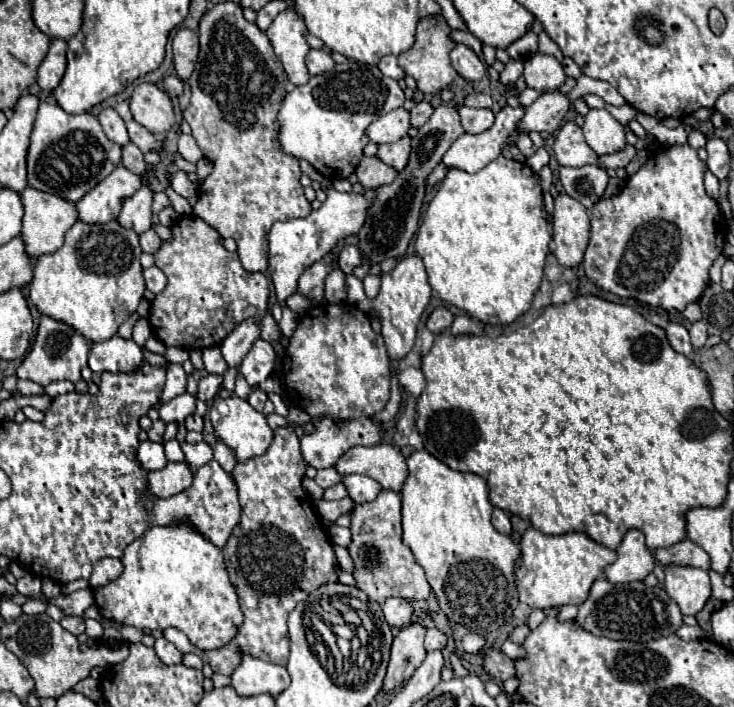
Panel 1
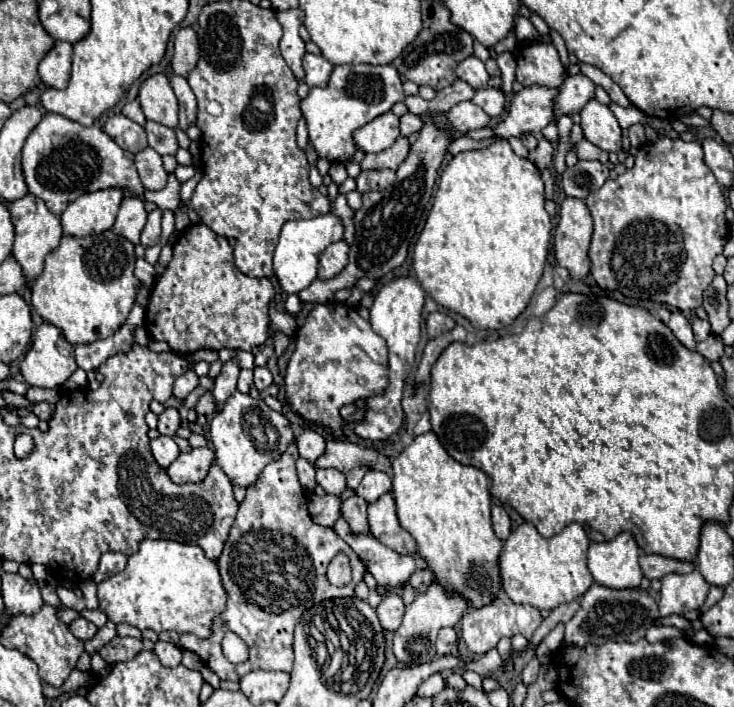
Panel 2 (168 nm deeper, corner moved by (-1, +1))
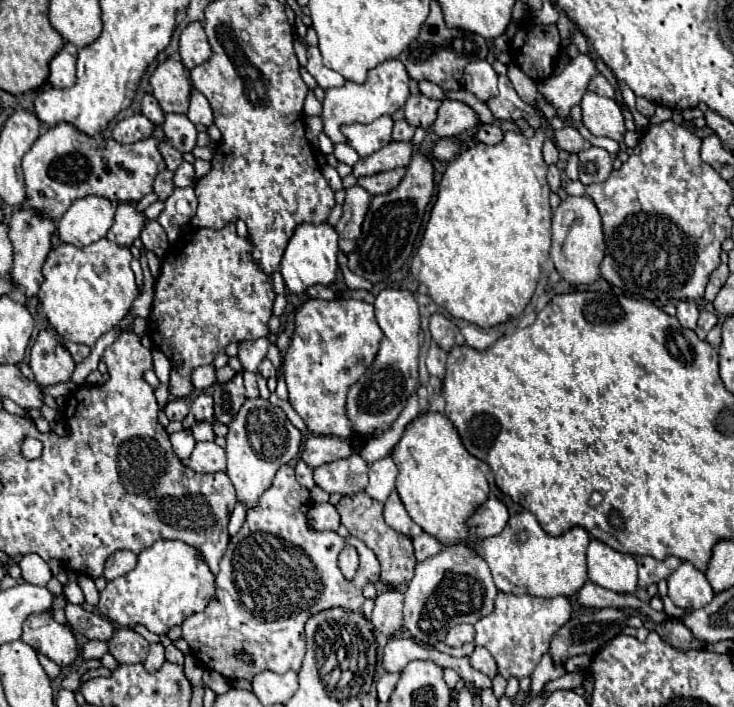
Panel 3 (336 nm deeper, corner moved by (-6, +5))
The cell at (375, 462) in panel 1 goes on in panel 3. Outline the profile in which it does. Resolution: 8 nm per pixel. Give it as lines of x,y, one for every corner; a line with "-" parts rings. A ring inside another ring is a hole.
310,435
304,441
304,447
302,447
302,455
300,457
302,457
302,461
310,469
314,469
314,467
320,467
324,463
330,463
330,461
336,461
336,459
344,459
344,457
348,457
352,453
354,453
352,447
344,439

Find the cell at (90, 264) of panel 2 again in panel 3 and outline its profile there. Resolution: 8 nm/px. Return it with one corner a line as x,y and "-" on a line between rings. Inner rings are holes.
100,239
88,247
60,243
50,251
48,263
44,261
42,267
44,281
38,297
42,299
42,311
62,339
94,347
96,339
110,331
128,313
140,293
130,261
130,249
116,247
116,243
108,239

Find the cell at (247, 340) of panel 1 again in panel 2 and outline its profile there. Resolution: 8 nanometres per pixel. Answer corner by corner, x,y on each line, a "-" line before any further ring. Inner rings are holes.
229,359
227,363
223,363
221,373
215,379
215,387
213,387
213,395
217,401
217,409
223,407
223,399
227,399
227,395
231,395
235,391
237,385
237,377
239,377
239,365
235,359

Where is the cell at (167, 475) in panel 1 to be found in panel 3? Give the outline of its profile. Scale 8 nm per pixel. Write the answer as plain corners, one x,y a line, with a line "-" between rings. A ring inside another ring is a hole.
198,443
186,465
196,473
218,473
226,467
226,453
216,443

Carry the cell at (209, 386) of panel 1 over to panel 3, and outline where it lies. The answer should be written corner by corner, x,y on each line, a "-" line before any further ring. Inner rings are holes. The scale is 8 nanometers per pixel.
198,395
192,401
192,415
196,421
210,421
214,423
214,411
212,411
212,397
210,395

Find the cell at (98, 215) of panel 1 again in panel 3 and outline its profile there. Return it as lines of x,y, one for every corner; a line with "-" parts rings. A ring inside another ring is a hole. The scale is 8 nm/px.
84,197
72,203
72,207
58,221
58,235
62,243
92,245
106,237
114,219
114,205
104,197

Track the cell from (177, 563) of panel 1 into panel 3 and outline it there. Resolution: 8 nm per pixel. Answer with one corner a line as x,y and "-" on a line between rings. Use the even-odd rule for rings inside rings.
156,541
138,555
136,569
108,581
106,589
100,593
98,611
120,627
132,629
134,625
144,625
148,631
164,635
186,617
204,611
214,597
214,589
214,575
192,547
180,541

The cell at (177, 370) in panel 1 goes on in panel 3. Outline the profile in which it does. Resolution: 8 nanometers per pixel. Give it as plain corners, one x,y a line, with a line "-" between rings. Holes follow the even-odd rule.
204,365
204,367
198,367
194,373
192,373
192,383
196,389
208,389
216,383
216,367
214,365

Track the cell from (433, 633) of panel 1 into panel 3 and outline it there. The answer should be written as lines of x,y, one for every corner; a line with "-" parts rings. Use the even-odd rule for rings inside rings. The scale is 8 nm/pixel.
462,623
448,631
444,643
450,647
462,647
464,643
470,643
470,641
474,641
474,627
468,623

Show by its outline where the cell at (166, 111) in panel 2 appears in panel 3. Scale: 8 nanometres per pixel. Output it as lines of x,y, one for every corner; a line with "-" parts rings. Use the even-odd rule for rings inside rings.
166,59
158,65
154,75
150,77
152,93
158,99
164,113
186,113
190,105
192,81
188,77
188,69
180,59

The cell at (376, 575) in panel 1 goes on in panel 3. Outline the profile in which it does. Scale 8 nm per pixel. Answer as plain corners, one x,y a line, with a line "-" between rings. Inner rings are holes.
392,491
392,495
384,503
384,519
386,519
386,523
392,529
408,535
410,539
414,539
414,537
418,537
422,533
422,527
412,521
412,517
408,515
408,511
402,505
402,501
400,501
400,497
398,497
396,491

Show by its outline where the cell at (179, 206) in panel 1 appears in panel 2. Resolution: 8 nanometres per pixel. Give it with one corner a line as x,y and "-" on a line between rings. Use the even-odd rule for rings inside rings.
147,147
145,151
135,153
135,167
141,177
141,183
149,191
161,191
167,183
167,171
163,169
161,155

